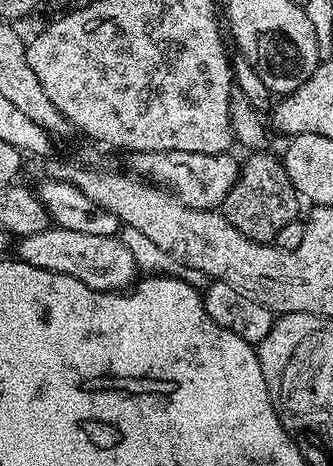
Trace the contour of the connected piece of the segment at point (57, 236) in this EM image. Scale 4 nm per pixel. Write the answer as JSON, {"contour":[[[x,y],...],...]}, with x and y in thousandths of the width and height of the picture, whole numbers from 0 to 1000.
{"contour":[[[156,485],[102,506],[57,513],[54,526],[60,526],[57,560],[102,575],[222,592],[222,601],[246,601],[246,609],[285,622],[369,627],[414,597],[402,549],[390,549],[378,524],[366,524],[357,509],[258,506],[249,498],[210,498],[183,485]]]}

